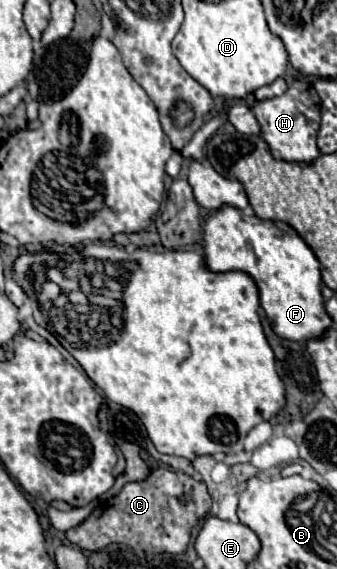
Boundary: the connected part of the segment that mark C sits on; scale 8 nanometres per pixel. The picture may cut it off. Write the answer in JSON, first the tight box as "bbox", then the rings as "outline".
{"bbox":[65,467,211,553],"outline":[[[157,467],[153,473],[141,481],[141,483],[127,483],[119,495],[99,503],[99,507],[77,527],[69,529],[65,535],[67,539],[77,545],[79,549],[89,549],[89,551],[101,551],[103,547],[111,543],[125,543],[131,547],[141,547],[145,553],[185,553],[187,545],[191,541],[191,531],[193,527],[207,517],[211,511],[211,495],[207,491],[207,485],[203,481],[195,481],[191,475],[171,471],[167,467]]]}

